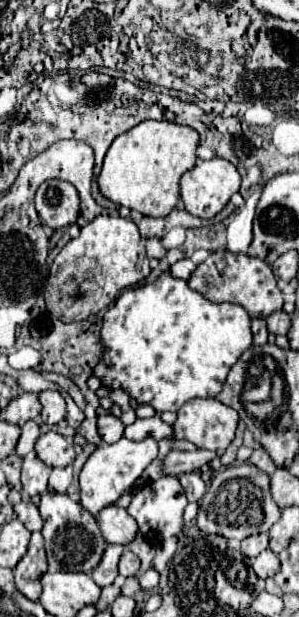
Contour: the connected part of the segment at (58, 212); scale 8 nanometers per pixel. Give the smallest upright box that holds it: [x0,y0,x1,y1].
[35,180,79,230]

